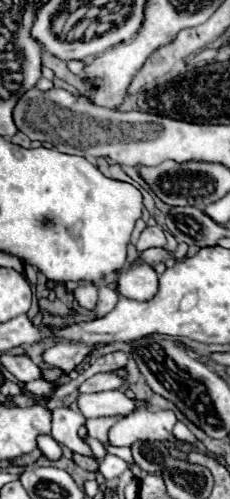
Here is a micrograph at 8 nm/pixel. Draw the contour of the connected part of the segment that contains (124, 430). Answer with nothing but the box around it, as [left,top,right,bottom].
[109,408,185,446]

